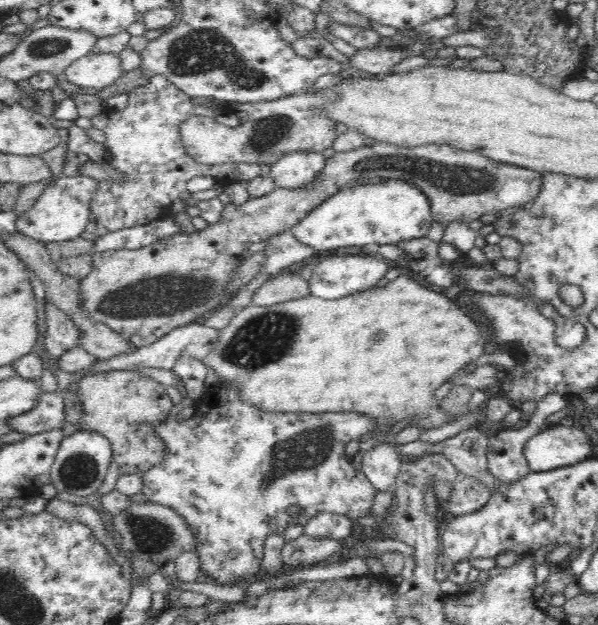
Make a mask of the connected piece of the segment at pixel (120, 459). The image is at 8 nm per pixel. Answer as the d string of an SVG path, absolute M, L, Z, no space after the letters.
M135 370L97 372L96 374L83 376L76 382L75 386L83 411L79 420L79 429L95 431L111 442L112 457L119 466L120 476L129 475L129 473L142 476L145 471L151 471L155 465L161 465L161 461L165 459L167 453L162 439L158 438L154 429L170 416L171 408L176 402L174 392L151 377L140 375Z

